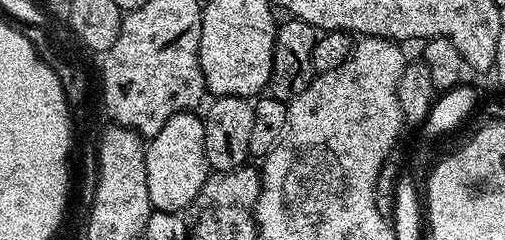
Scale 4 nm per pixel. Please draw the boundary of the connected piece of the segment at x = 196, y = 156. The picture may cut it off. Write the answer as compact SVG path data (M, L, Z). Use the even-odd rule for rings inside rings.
M180 111L166 121L163 129L148 140L145 148L149 206L155 211L184 212L203 189L207 178L205 121L193 111Z

